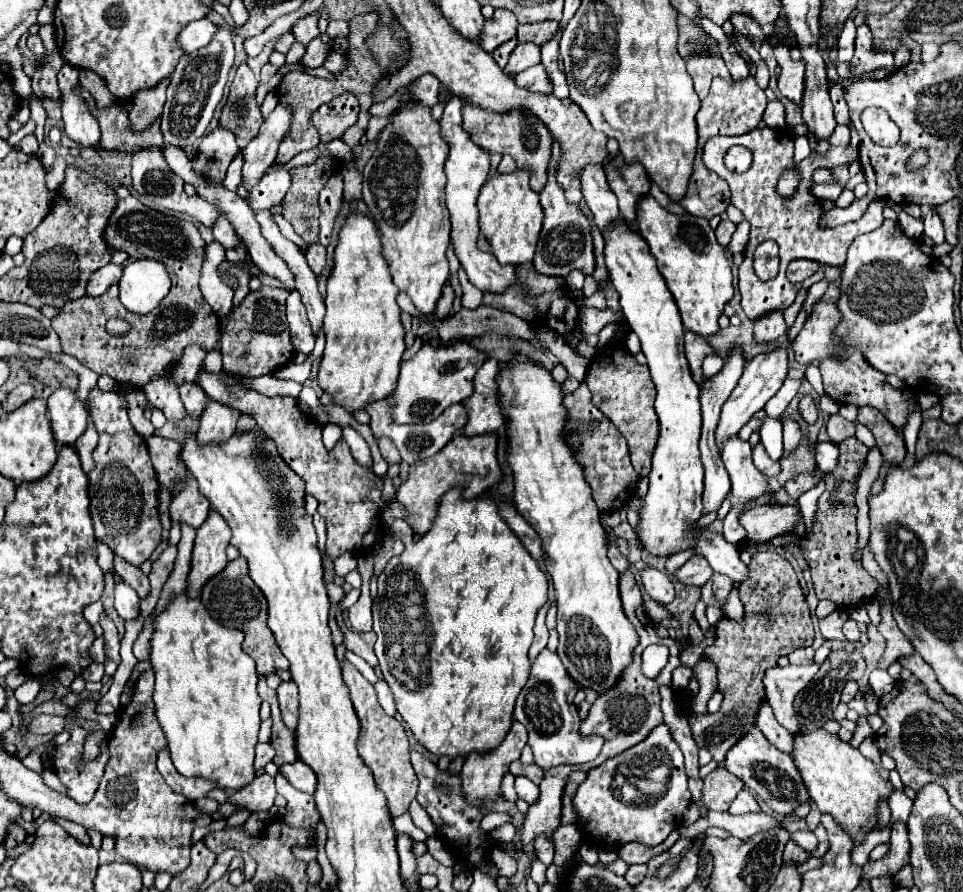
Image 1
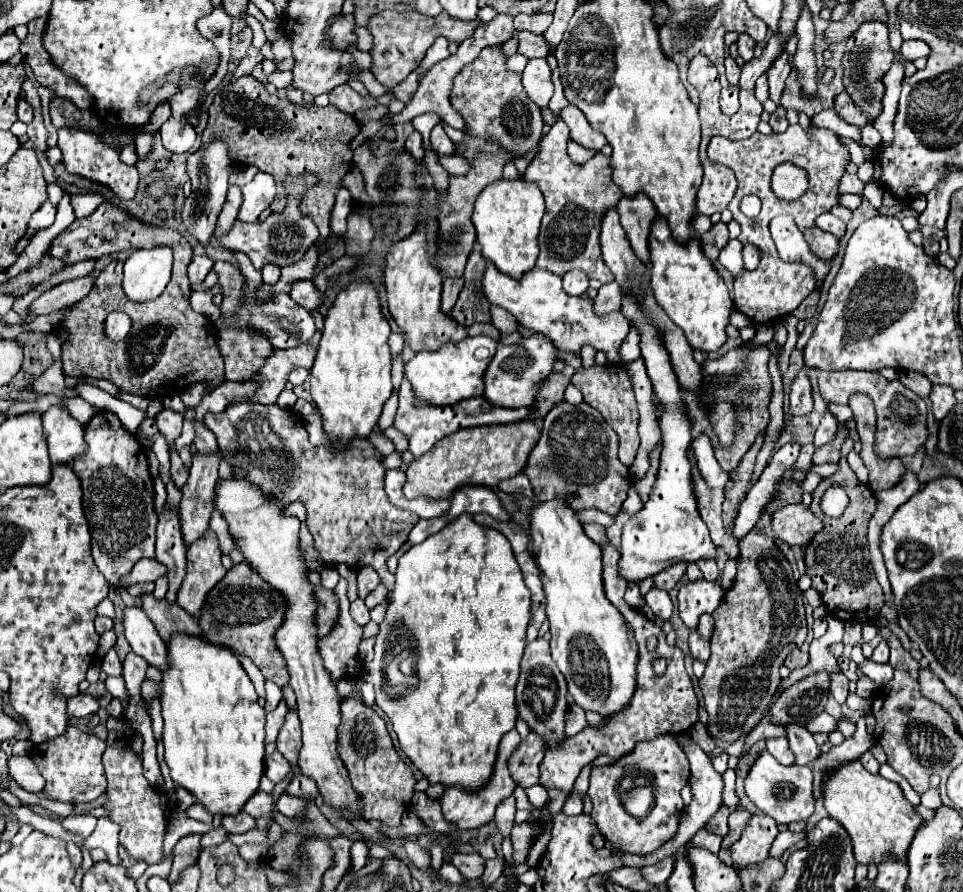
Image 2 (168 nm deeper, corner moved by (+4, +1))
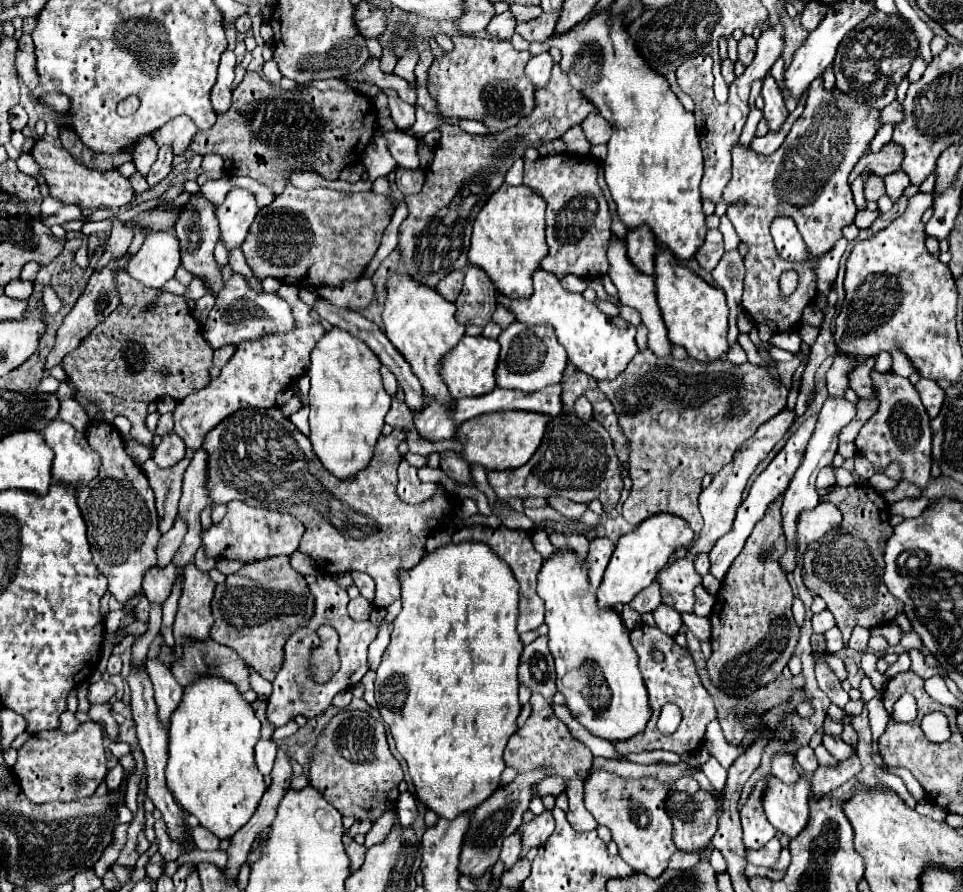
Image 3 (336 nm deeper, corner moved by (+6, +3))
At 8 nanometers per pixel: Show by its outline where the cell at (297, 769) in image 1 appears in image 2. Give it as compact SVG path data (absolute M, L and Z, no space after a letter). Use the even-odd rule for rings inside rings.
M274 750L272 754L266 756L264 766L266 766L264 776L266 776L268 780L272 780L274 784L276 784L278 780L284 780L284 778L290 774L290 770L292 770L290 764L288 764L288 760L286 760L278 750Z

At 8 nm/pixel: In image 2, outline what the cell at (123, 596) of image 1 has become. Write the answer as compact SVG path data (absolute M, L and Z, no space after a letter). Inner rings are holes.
M132 606L132 608L124 610L124 632L126 632L126 638L128 638L134 654L142 656L150 666L158 668L160 672L162 672L162 668L166 668L166 646L164 646L162 638L158 636L154 624L150 622L150 618L140 608Z

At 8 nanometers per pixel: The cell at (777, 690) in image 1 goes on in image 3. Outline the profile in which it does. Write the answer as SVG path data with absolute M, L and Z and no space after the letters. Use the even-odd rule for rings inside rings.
M800 746L798 750L796 750L796 762L810 774L810 772L814 772L816 768L818 768L818 762L816 762L816 756L814 756L814 750L810 748L810 746Z

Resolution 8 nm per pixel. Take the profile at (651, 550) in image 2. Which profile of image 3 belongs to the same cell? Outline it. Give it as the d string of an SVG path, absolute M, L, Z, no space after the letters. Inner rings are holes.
M658 512L652 514L650 518L646 518L644 522L640 522L640 526L636 526L632 532L620 536L616 550L610 558L610 564L604 572L604 580L598 588L598 604L604 608L612 608L614 604L622 602L632 602L632 598L646 588L660 570L666 568L670 556L678 550L678 548L690 548L690 544L694 542L694 530L688 526L688 522L684 522L684 518L670 514L670 512Z

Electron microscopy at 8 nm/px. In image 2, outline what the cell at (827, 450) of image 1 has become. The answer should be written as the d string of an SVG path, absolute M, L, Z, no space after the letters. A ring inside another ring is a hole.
M826 408L826 414L824 414L824 418L820 420L820 426L818 426L818 430L816 430L814 446L820 448L822 444L830 442L830 440L836 436L836 428L838 428L838 418Z

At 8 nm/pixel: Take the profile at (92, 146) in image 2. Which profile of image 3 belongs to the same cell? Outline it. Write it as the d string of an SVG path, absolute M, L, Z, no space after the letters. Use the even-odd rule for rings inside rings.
M38 144L32 148L32 156L42 166L42 176L46 178L50 186L50 196L60 198L64 204L80 204L84 208L120 208L124 204L130 204L134 198L134 190L128 178L124 178L120 172L98 172L94 168L88 168L86 164L80 164L66 148L56 148L52 144Z

